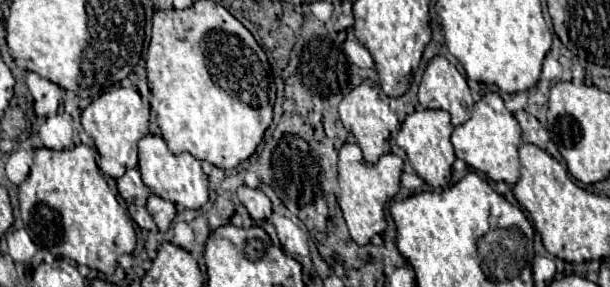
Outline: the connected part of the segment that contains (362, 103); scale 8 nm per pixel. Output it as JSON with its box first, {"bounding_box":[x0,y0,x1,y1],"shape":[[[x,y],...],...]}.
{"bounding_box":[339,80,399,162],"shape":[[[363,80],[347,96],[343,96],[343,100],[339,104],[339,116],[341,116],[343,126],[355,136],[357,144],[363,150],[363,158],[367,162],[377,162],[379,160],[379,156],[383,154],[383,146],[389,140],[391,132],[395,128],[399,128],[397,116],[389,110],[389,106],[385,102],[381,102],[379,86],[375,82],[371,82],[371,80]]]}

